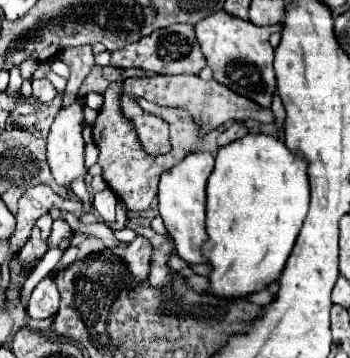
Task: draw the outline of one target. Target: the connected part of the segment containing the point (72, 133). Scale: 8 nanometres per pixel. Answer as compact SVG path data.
M76 100L70 108L58 112L48 134L48 164L56 184L70 186L76 178L88 174L84 166L84 140L82 140L82 106Z

